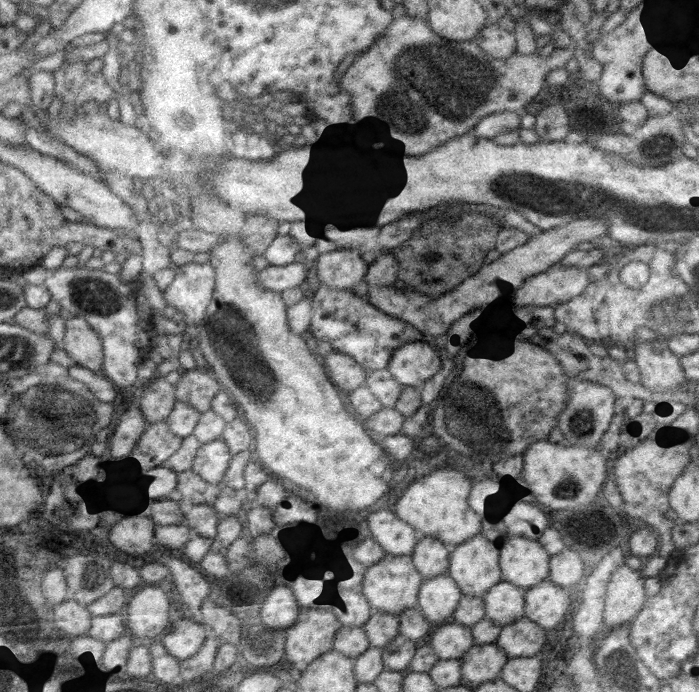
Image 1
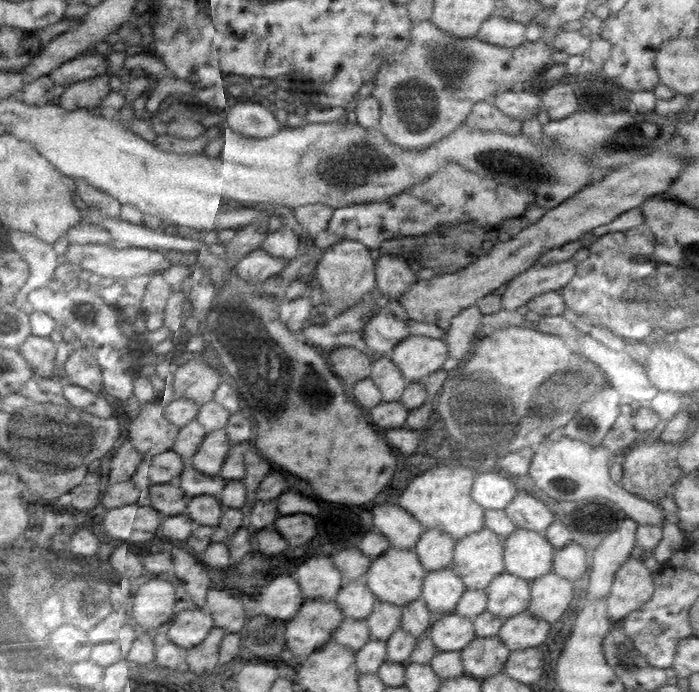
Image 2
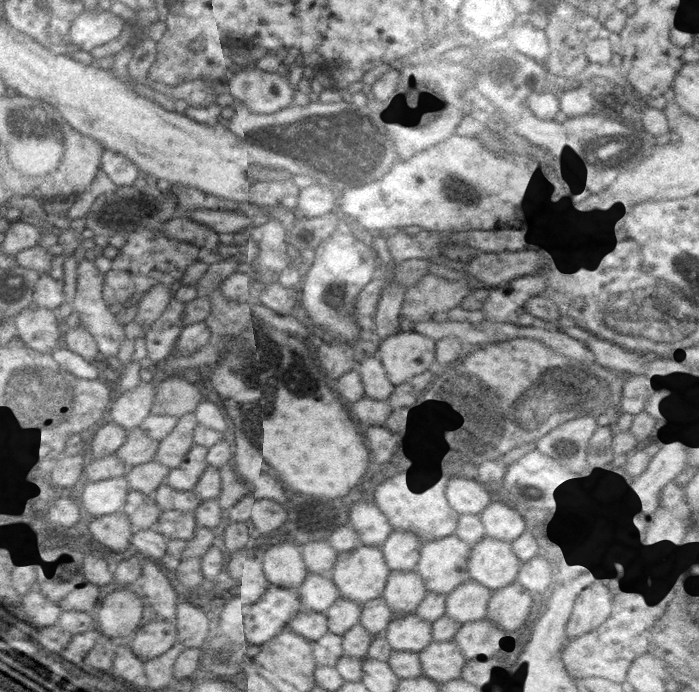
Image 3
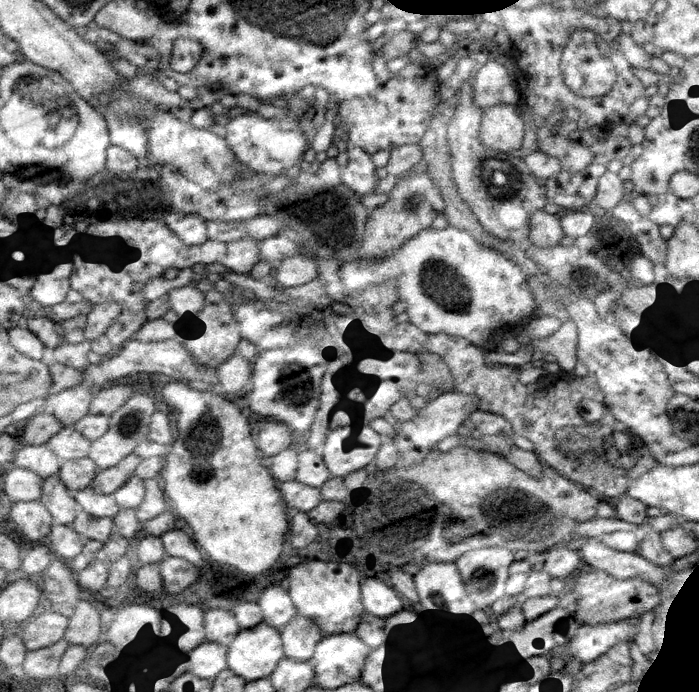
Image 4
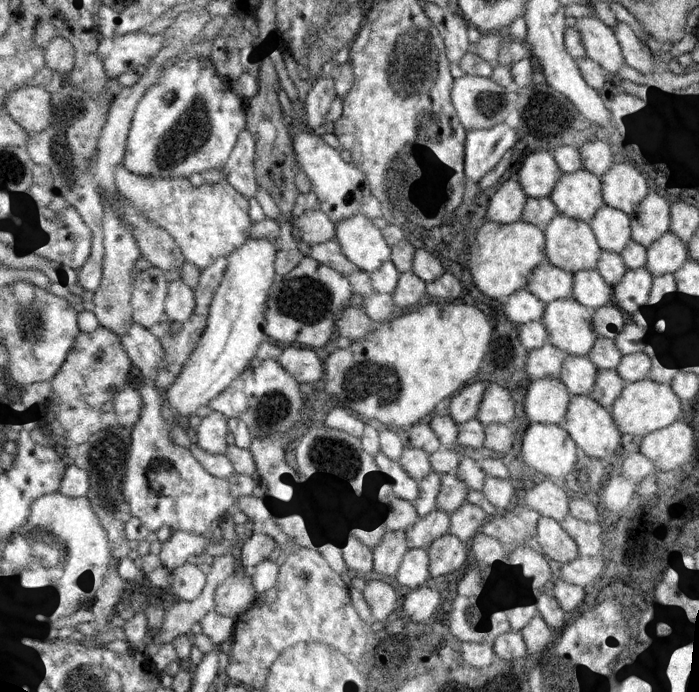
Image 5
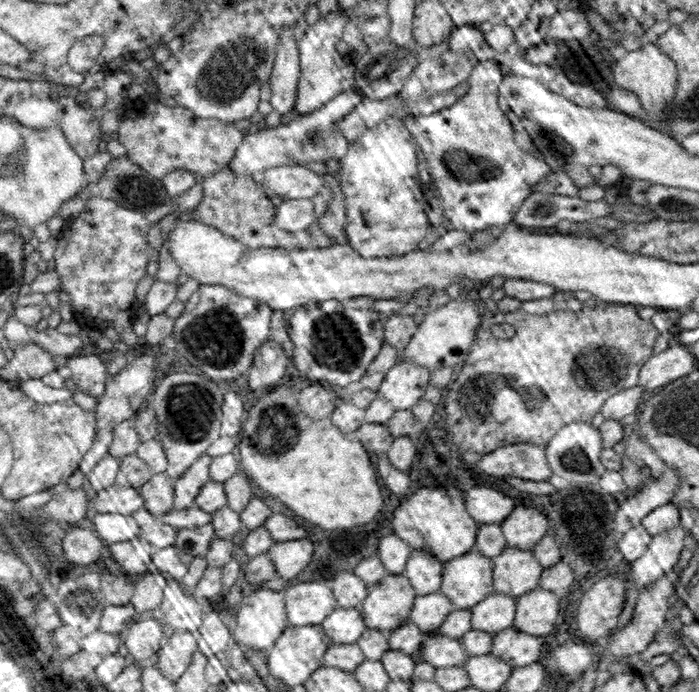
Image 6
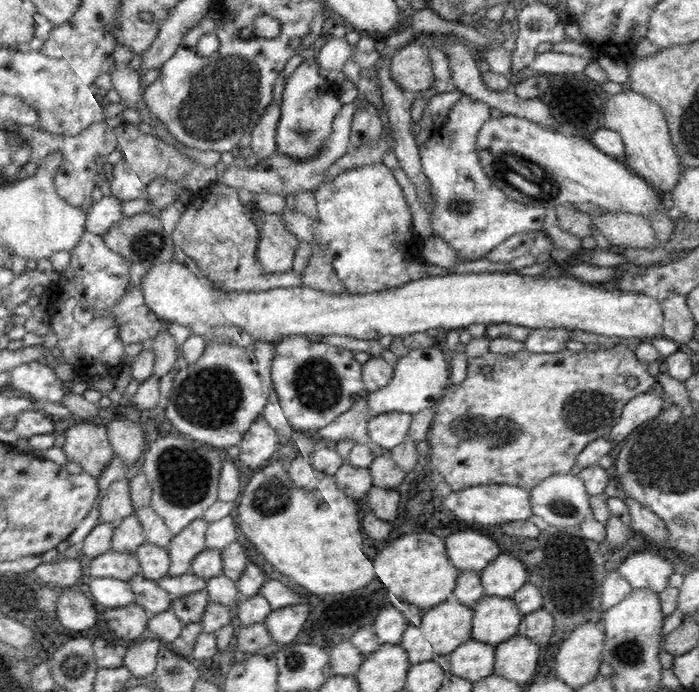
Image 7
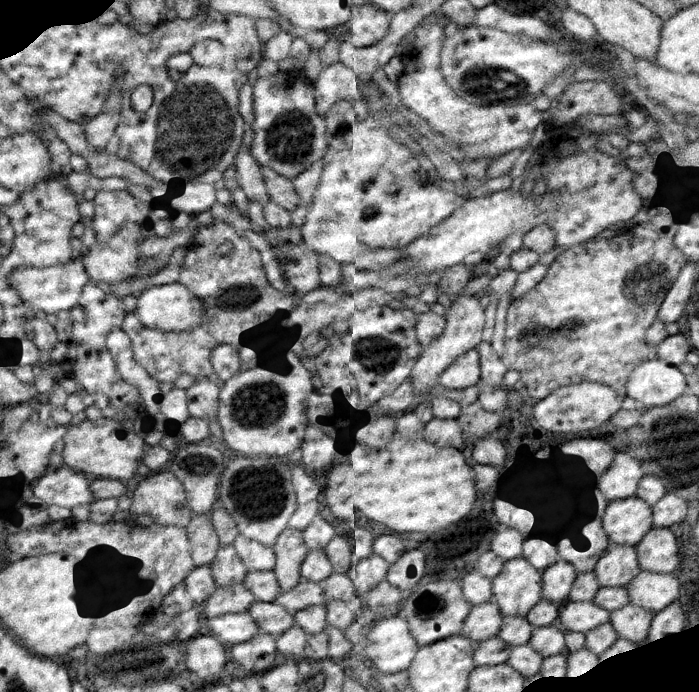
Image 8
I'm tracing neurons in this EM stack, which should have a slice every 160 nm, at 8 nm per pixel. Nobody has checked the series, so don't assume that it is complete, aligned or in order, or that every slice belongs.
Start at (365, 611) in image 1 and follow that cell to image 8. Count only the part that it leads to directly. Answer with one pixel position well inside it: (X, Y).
(482, 625)

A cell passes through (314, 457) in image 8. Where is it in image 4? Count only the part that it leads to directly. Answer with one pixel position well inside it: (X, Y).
(234, 372)

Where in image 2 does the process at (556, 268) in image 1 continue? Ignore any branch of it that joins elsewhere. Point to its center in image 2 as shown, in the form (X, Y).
(538, 279)

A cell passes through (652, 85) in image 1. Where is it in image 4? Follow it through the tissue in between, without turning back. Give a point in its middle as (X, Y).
(690, 252)

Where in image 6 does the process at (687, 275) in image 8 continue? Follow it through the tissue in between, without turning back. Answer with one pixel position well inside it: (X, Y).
(676, 362)

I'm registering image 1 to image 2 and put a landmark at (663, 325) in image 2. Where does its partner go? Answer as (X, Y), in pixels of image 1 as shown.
(661, 343)

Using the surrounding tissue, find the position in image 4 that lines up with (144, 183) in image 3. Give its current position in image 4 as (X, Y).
(135, 178)

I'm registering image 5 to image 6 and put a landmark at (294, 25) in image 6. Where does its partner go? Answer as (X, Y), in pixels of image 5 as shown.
(0, 241)

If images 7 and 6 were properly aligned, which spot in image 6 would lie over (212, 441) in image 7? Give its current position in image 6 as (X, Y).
(217, 383)

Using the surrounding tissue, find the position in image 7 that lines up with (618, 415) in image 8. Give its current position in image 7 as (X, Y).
(524, 527)

